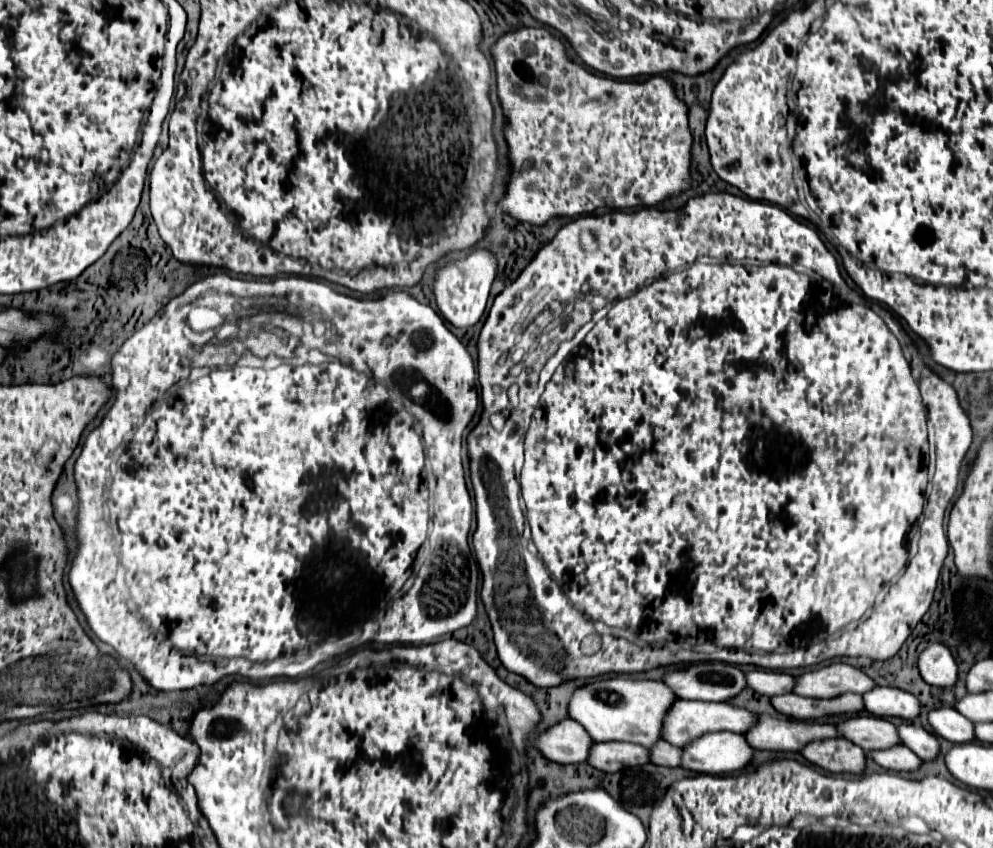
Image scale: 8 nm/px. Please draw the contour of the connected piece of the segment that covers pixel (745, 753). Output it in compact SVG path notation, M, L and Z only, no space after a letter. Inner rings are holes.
M708 732L682 748L680 768L704 774L730 774L752 760L752 748L742 734Z

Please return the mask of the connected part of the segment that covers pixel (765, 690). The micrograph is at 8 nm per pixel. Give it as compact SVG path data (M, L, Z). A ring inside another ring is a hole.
M750 670L746 672L746 684L762 696L776 696L792 690L794 676L774 670Z

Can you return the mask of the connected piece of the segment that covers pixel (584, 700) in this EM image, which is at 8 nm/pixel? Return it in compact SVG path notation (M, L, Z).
M600 676L594 682L574 690L568 704L568 718L582 724L594 742L618 740L648 748L660 740L662 714L666 714L674 700L674 692L670 692L662 682L632 680L624 676Z

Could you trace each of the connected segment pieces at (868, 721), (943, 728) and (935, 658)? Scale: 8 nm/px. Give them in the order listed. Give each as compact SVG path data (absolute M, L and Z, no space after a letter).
M852 716L838 722L836 730L842 734L842 738L858 744L864 752L900 744L896 726L878 716Z
M950 706L930 710L928 712L928 722L930 722L934 734L938 734L944 740L950 740L950 742L956 742L956 744L974 740L972 722Z
M934 642L920 652L918 670L924 682L932 686L942 686L942 688L954 686L956 676L958 676L958 666L950 650L940 642Z

